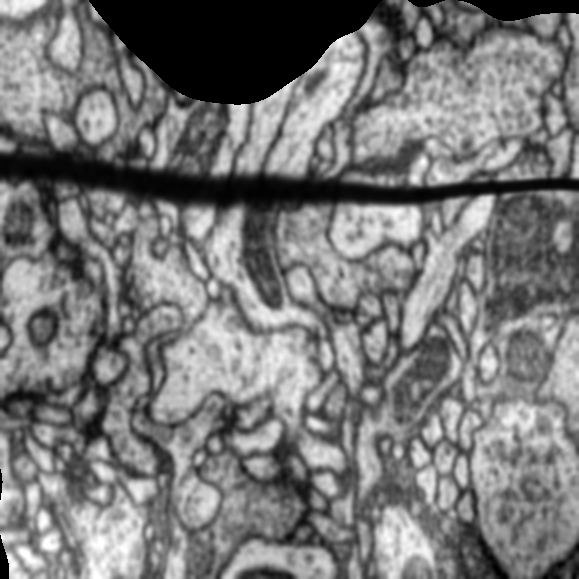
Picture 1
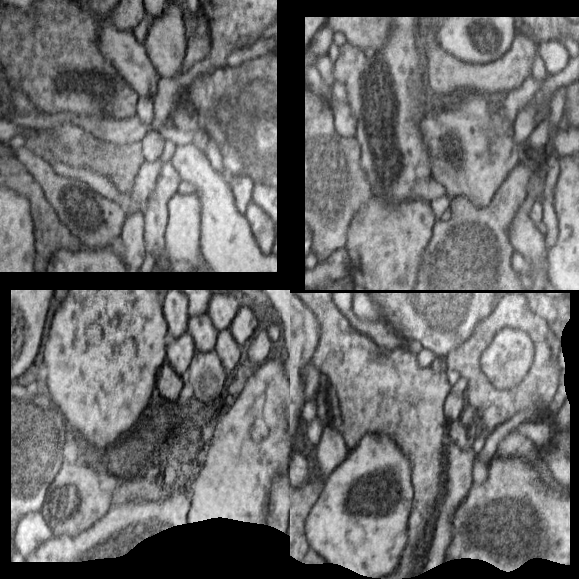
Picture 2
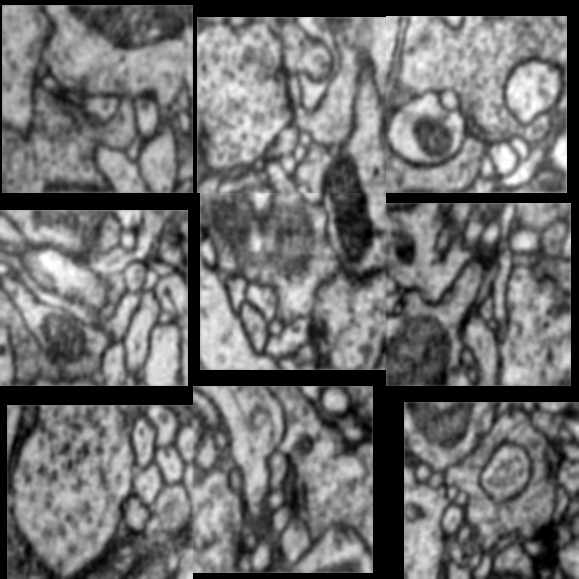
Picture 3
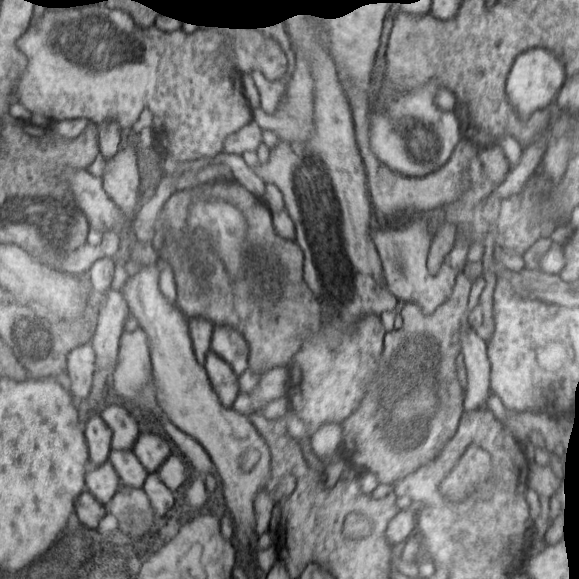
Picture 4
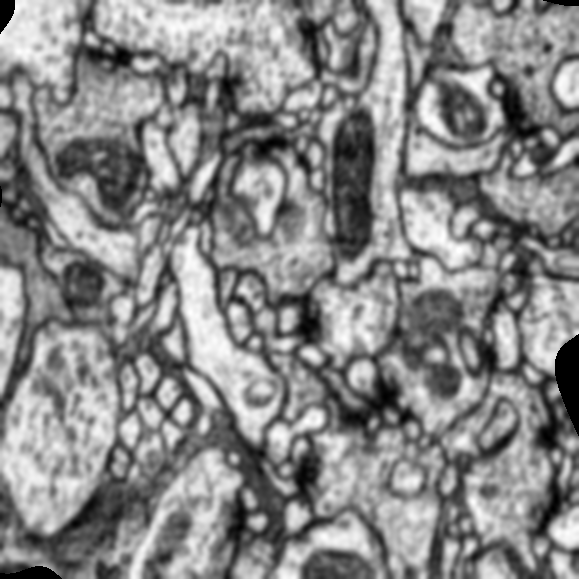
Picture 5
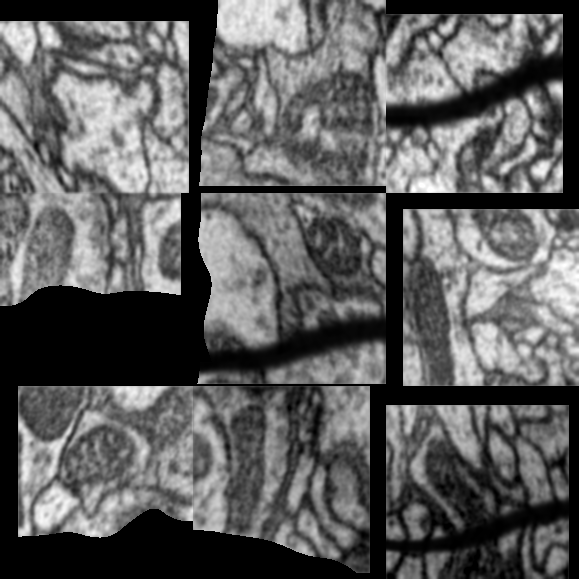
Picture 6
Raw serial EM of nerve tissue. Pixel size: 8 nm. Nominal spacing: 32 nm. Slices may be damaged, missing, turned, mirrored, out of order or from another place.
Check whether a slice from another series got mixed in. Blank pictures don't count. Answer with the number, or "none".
none

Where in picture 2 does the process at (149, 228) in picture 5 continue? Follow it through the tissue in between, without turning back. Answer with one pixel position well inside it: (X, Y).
(153, 145)

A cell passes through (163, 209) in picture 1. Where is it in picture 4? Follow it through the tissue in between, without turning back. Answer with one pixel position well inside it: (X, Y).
(459, 256)

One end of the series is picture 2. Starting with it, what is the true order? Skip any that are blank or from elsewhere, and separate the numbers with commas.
2, 3, 4, 5, 6, 1

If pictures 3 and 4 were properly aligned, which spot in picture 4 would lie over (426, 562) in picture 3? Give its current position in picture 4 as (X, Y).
(367, 574)

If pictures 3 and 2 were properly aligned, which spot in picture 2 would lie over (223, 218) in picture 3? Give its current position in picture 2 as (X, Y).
(228, 119)

